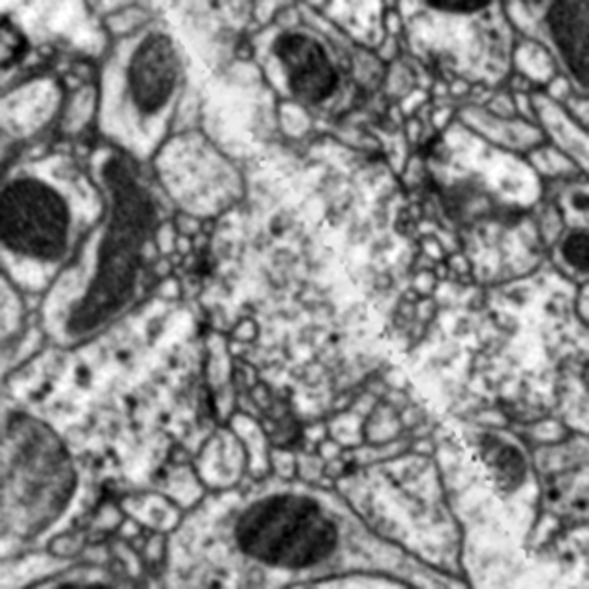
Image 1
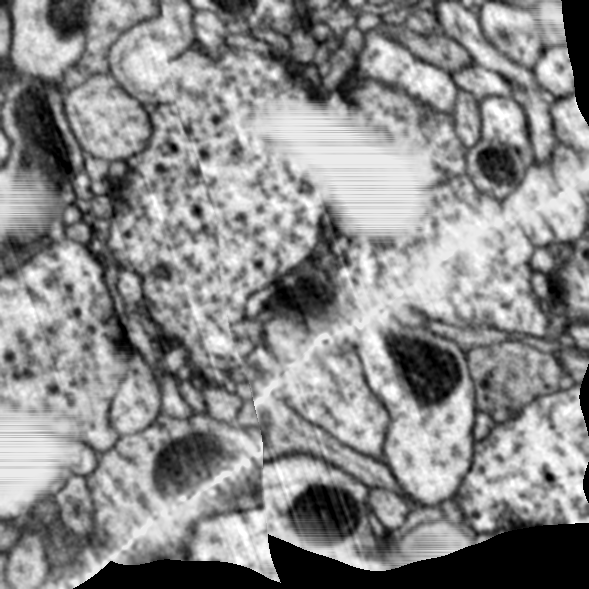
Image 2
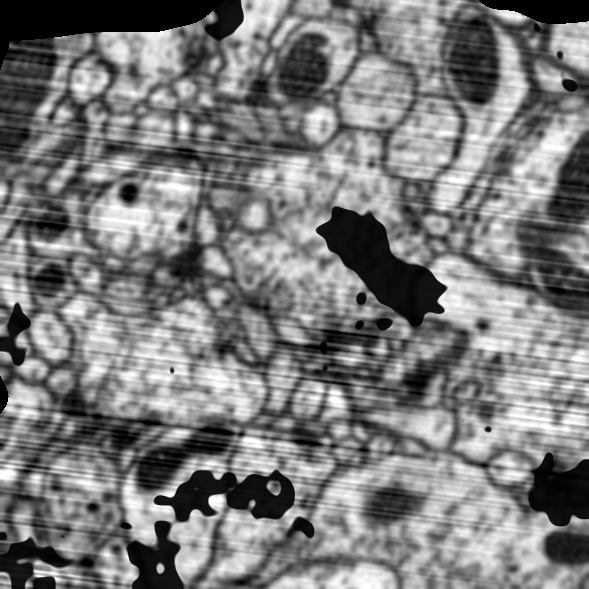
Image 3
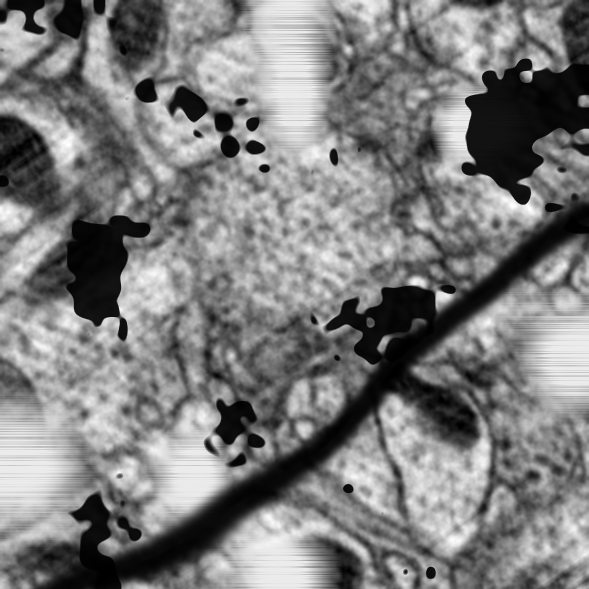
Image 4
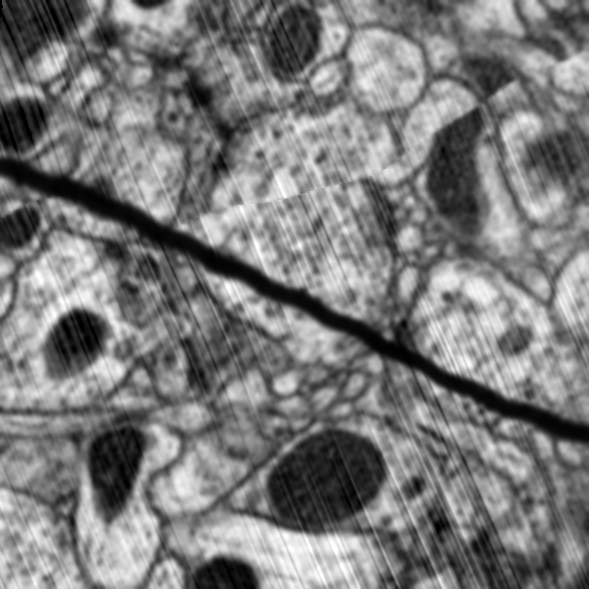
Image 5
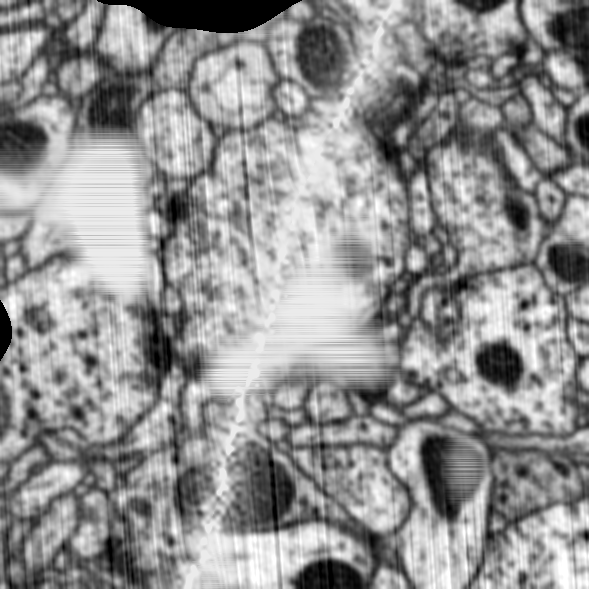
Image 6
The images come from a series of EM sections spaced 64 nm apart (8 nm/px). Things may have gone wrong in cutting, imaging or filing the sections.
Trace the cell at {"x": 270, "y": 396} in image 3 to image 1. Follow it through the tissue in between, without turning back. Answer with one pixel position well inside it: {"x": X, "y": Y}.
{"x": 382, "y": 427}

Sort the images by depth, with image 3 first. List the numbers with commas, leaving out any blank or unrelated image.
3, 4, 1, 2, 6, 5

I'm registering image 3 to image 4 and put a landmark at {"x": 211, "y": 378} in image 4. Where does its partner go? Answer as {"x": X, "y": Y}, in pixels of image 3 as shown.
{"x": 420, "y": 385}

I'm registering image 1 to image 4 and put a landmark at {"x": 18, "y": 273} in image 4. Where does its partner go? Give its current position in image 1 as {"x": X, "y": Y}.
{"x": 45, "y": 331}

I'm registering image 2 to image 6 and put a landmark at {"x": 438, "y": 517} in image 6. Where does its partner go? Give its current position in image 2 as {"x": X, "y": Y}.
{"x": 422, "y": 427}

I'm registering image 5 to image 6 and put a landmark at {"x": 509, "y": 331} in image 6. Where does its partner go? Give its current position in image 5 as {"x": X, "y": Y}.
{"x": 71, "y": 299}

